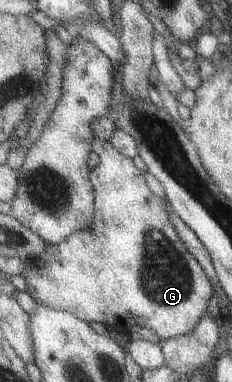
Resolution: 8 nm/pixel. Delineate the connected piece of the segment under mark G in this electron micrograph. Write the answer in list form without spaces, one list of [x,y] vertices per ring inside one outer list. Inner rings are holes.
[[[96,140],[93,142],[93,150],[97,152],[99,156],[99,163],[96,168],[92,170],[92,187],[95,191],[95,209],[93,210],[93,220],[89,224],[87,233],[75,233],[66,238],[64,241],[59,242],[59,244],[49,245],[47,252],[41,256],[41,258],[35,259],[34,261],[27,261],[27,274],[24,274],[24,278],[28,283],[29,294],[41,304],[45,306],[51,306],[51,308],[56,308],[57,310],[62,310],[65,312],[71,312],[71,314],[76,314],[77,318],[84,320],[85,322],[96,322],[96,323],[106,323],[109,324],[111,321],[120,320],[128,326],[129,328],[133,326],[145,326],[149,328],[159,336],[161,341],[175,338],[176,336],[183,336],[184,334],[189,334],[193,332],[193,328],[197,326],[197,323],[207,312],[207,307],[209,306],[209,298],[213,296],[213,286],[205,274],[205,270],[201,268],[197,259],[185,248],[175,226],[171,224],[169,220],[169,212],[172,211],[171,206],[163,204],[161,198],[157,198],[151,188],[147,186],[145,178],[143,178],[143,172],[135,166],[133,160],[121,154],[120,151],[116,149],[108,140]]]

